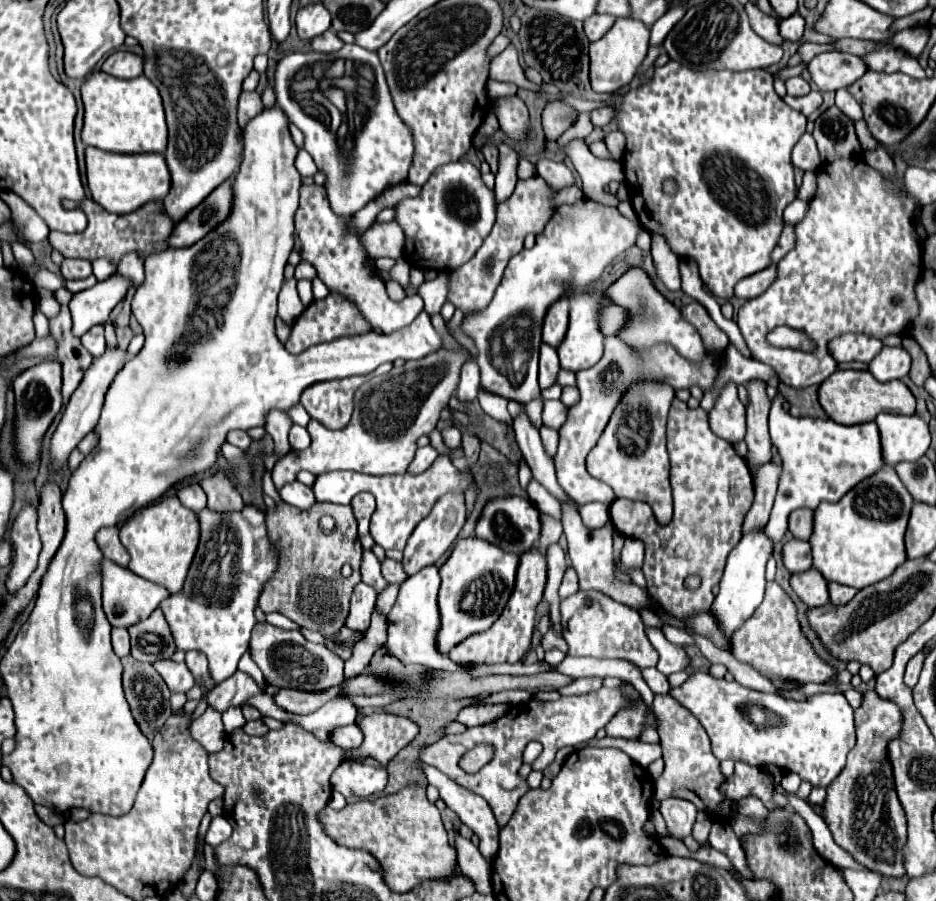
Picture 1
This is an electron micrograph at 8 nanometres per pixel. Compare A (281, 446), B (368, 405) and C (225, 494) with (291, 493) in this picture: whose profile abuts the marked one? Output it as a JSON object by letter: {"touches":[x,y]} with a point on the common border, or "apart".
{"A":"apart","B":{"touches":[286,483]},"C":"apart"}

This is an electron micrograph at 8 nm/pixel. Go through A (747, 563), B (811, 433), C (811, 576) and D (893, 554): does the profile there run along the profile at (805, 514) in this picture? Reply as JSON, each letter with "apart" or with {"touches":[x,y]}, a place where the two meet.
{"A":"apart","B":{"touches":[797,509]},"C":"apart","D":{"touches":[812,525]}}

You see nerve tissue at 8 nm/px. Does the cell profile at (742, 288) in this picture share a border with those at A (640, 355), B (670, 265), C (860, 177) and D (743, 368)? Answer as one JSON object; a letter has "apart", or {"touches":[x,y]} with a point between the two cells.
{"A":"apart","B":"apart","C":{"touches":[765,289]},"D":"apart"}

